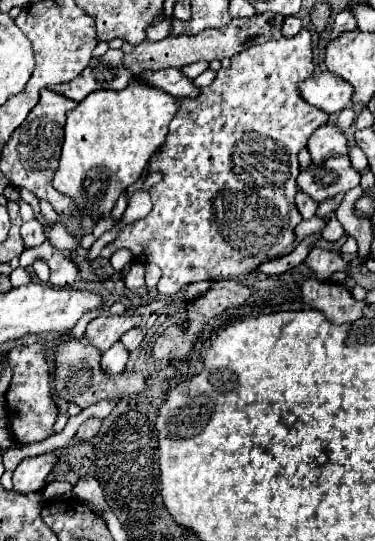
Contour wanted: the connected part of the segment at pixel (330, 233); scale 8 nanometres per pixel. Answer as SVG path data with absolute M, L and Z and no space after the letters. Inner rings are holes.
M328 213L326 219L328 219L328 221L326 221L326 227L324 227L322 237L324 237L326 241L338 241L338 239L344 235L344 229L342 229L340 221L336 219L336 213Z

